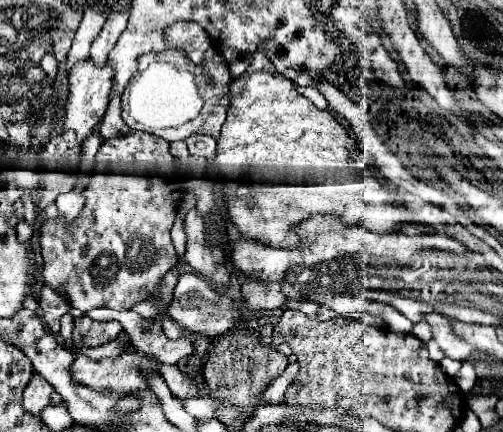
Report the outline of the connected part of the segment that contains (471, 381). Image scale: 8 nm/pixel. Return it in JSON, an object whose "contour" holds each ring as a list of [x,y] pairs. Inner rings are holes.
{"contour":[[[462,362],[462,368],[458,370],[458,374],[452,378],[454,384],[462,390],[462,392],[470,392],[476,384],[476,372],[474,372],[474,366],[470,362]]]}

